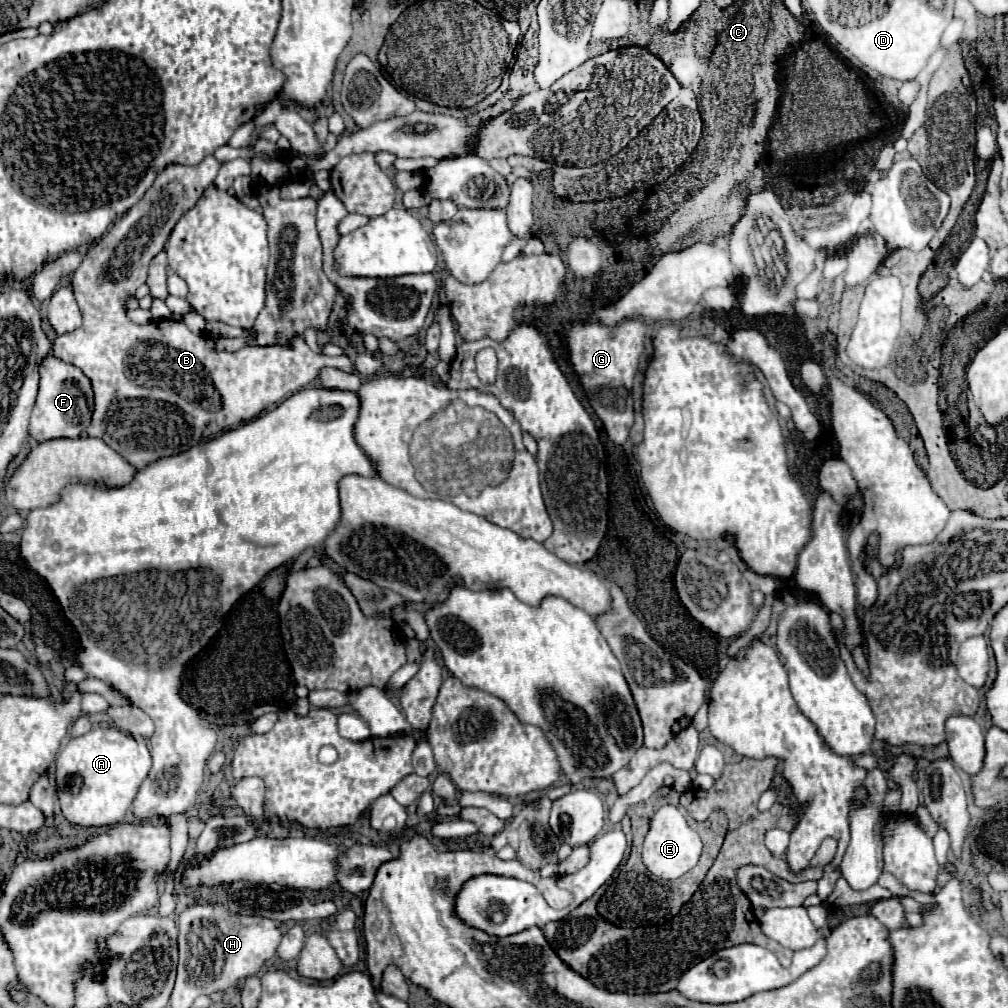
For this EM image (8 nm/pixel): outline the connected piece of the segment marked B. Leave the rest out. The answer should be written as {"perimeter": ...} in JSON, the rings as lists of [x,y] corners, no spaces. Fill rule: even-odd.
{"perimeter":[[[207,156],[203,162],[199,162],[199,166],[169,164],[157,176],[145,196],[119,222],[115,222],[115,226],[101,240],[89,246],[83,262],[71,276],[73,292],[83,314],[83,324],[77,330],[61,334],[53,340],[53,354],[69,364],[75,364],[85,372],[87,378],[91,378],[95,410],[93,420],[87,426],[87,434],[107,442],[137,470],[147,468],[159,458],[187,452],[191,446],[203,442],[203,438],[221,434],[225,430],[237,428],[241,422],[257,418],[257,414],[283,402],[313,382],[323,366],[335,366],[339,370],[353,372],[351,360],[345,356],[329,358],[325,354],[317,354],[305,344],[301,336],[293,336],[287,344],[247,346],[237,352],[215,350],[209,336],[193,334],[183,324],[183,320],[159,320],[137,326],[125,316],[123,306],[117,304],[117,276],[147,276],[149,260],[163,250],[179,216],[197,202],[201,192],[215,180],[219,168],[221,164],[213,156]],[[141,398],[161,404],[131,404]]]}

